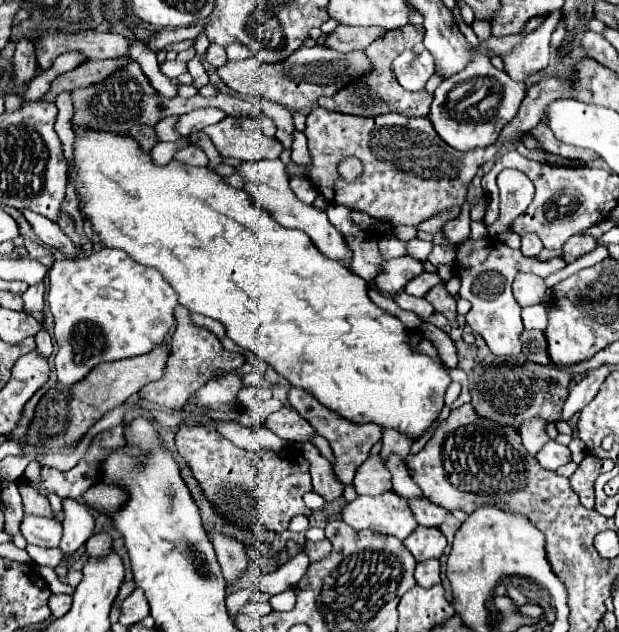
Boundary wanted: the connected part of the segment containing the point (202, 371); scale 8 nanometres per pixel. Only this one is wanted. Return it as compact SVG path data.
M183 305L175 307L175 319L177 319L177 327L173 333L173 341L171 341L171 355L169 361L165 365L165 373L161 379L147 383L141 391L139 397L147 399L151 403L157 403L161 407L171 407L171 409L181 409L187 399L193 395L193 391L197 391L201 385L205 385L213 373L217 371L233 371L237 367L241 367L245 361L241 355L227 355L225 349L221 347L219 339L205 327L199 327L191 321L191 313L189 309L185 309Z

